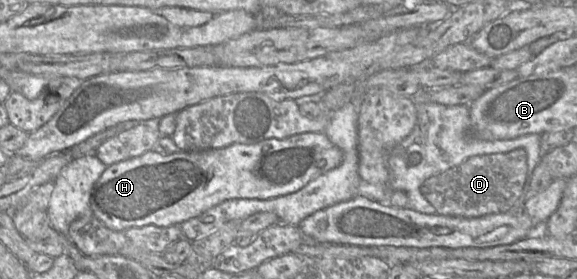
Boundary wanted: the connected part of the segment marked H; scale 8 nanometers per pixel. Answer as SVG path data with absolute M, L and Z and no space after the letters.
M304 132L284 139L270 138L253 144L234 143L223 148L166 155L150 150L107 166L92 189L91 210L98 220L114 231L147 225L180 227L181 223L227 200L266 200L296 192L311 180L338 167L343 158L343 151L324 132Z

